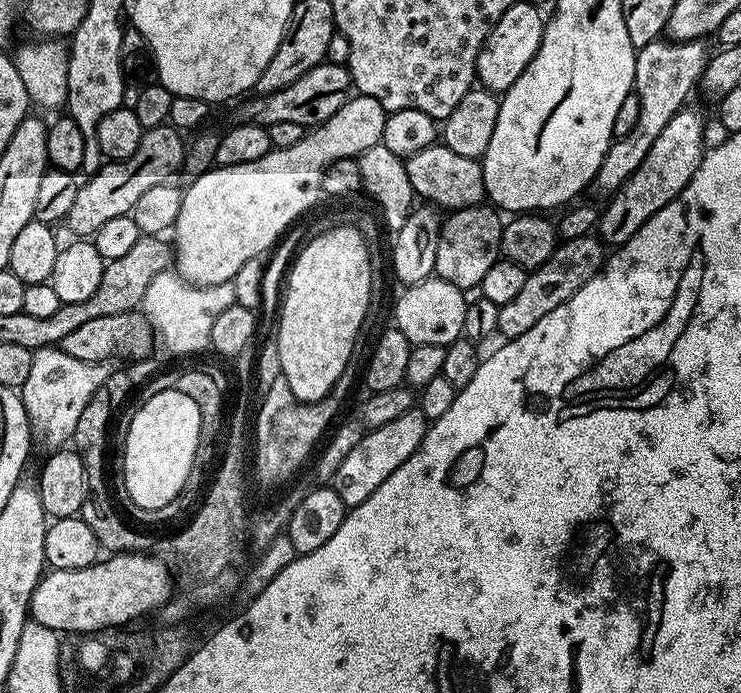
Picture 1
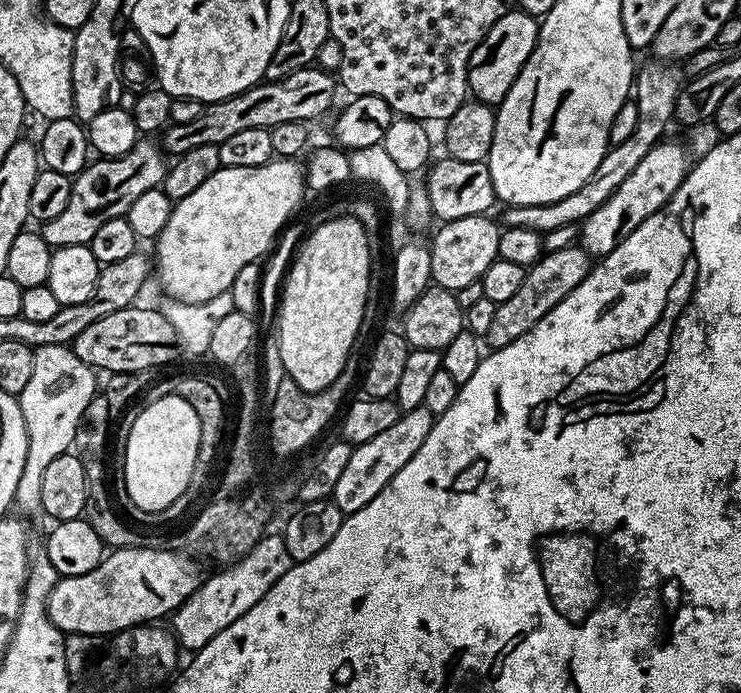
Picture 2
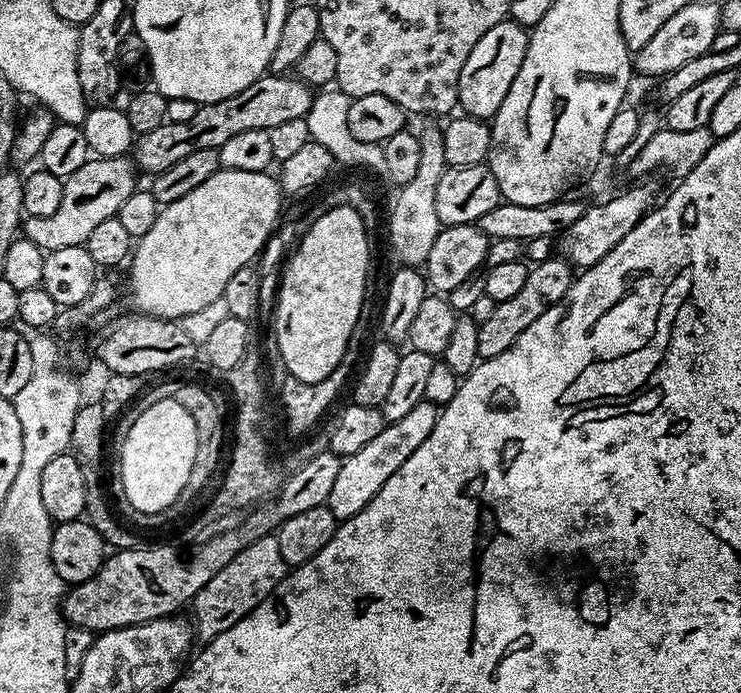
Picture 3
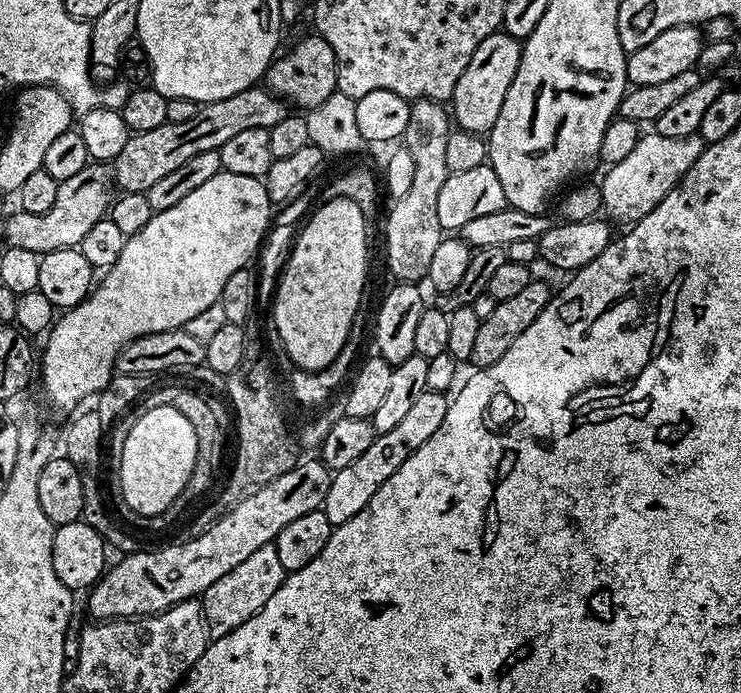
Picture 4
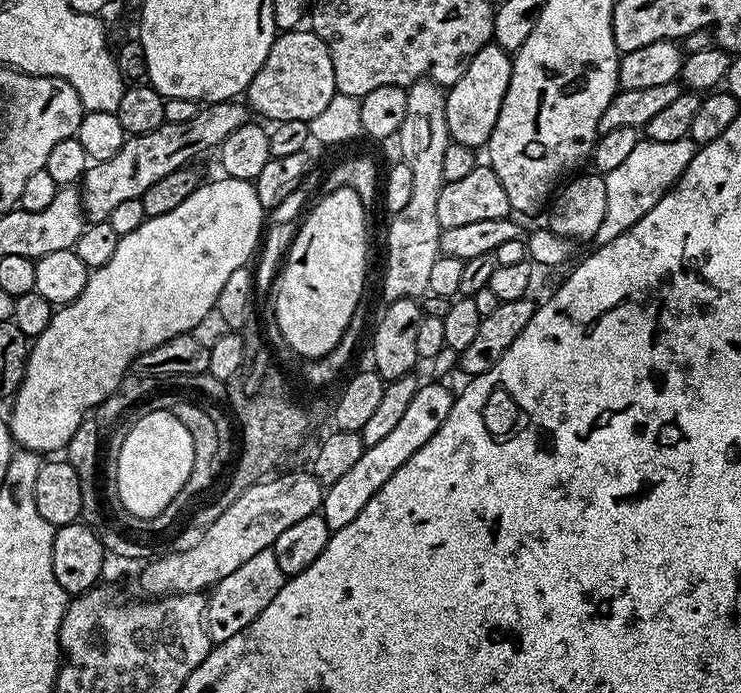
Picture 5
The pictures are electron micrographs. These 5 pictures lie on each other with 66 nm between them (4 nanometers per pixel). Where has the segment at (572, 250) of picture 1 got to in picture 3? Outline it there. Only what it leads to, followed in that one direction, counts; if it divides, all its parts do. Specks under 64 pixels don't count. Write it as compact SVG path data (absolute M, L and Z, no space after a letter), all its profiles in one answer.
M549 258L541 260L529 271L526 283L514 298L506 298L506 302L496 304L493 312L485 320L479 321L478 330L478 354L481 358L489 360L498 354L502 354L550 306L554 306L568 293L568 287L574 279L574 269L563 258Z

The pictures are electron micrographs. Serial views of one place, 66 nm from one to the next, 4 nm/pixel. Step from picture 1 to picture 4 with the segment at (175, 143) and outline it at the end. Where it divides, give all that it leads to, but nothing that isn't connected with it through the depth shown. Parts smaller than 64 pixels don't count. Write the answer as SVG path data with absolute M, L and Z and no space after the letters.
M89 162L85 168L78 170L78 174L60 181L54 206L50 206L46 214L13 211L10 244L41 254L63 248L79 248L82 238L86 238L86 234L94 227L94 222L109 215L113 199L114 181L111 171L103 163Z

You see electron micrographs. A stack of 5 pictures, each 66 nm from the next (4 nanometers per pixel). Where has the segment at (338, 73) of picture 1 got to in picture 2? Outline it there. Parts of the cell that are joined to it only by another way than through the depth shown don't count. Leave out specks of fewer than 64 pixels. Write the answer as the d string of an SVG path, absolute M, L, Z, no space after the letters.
M309 66L302 70L294 70L294 74L286 74L281 80L264 80L247 88L242 94L234 94L225 100L207 105L198 118L181 124L169 123L163 129L162 147L169 157L175 158L186 154L186 150L194 150L197 146L210 146L226 142L226 138L238 134L241 130L282 126L282 122L313 122L332 104L336 96L338 80L331 72L319 66Z

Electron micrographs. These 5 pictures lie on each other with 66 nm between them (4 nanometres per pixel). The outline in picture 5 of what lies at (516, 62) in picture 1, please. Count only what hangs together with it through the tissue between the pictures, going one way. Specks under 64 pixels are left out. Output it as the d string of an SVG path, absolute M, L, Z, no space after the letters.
M489 42L472 55L462 78L450 85L446 92L446 126L448 135L455 143L473 150L480 150L492 137L506 90L512 77L512 56L505 48Z

